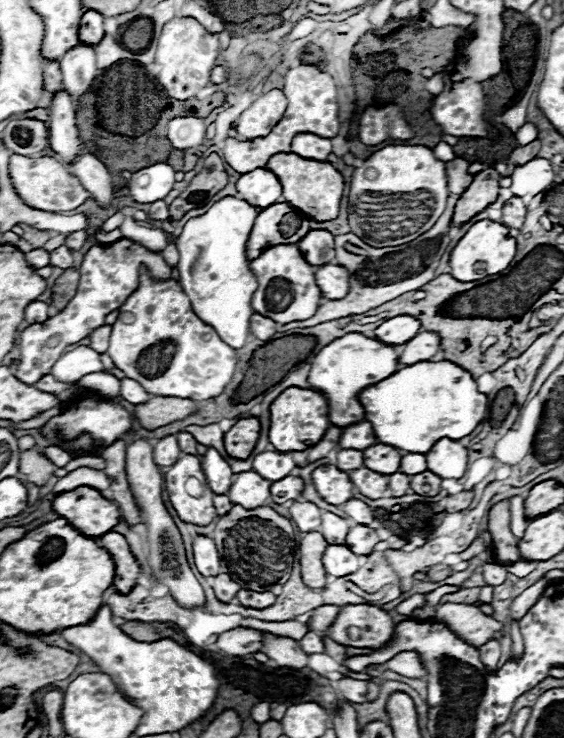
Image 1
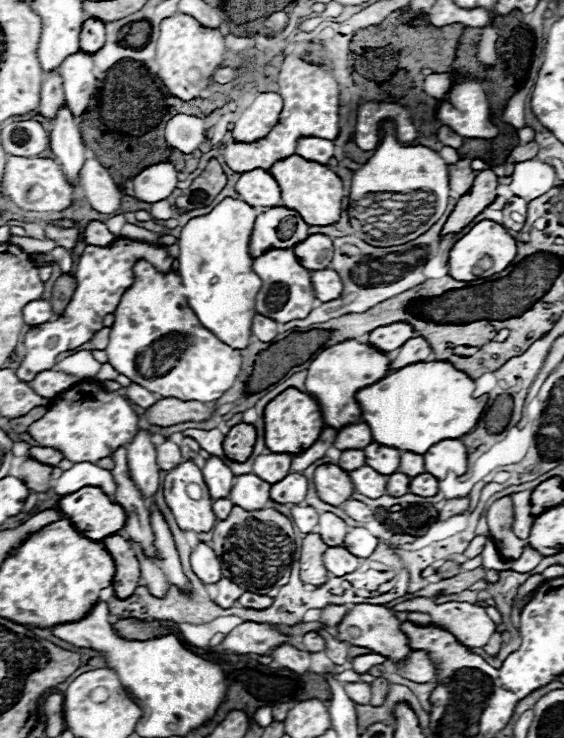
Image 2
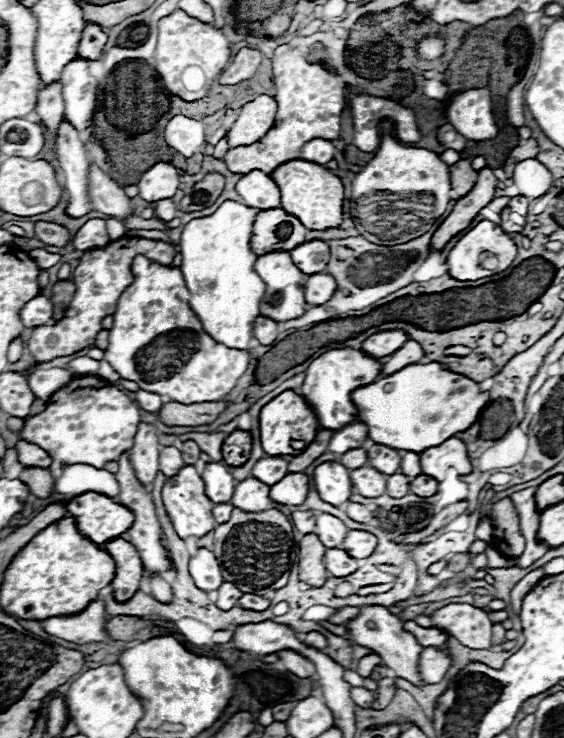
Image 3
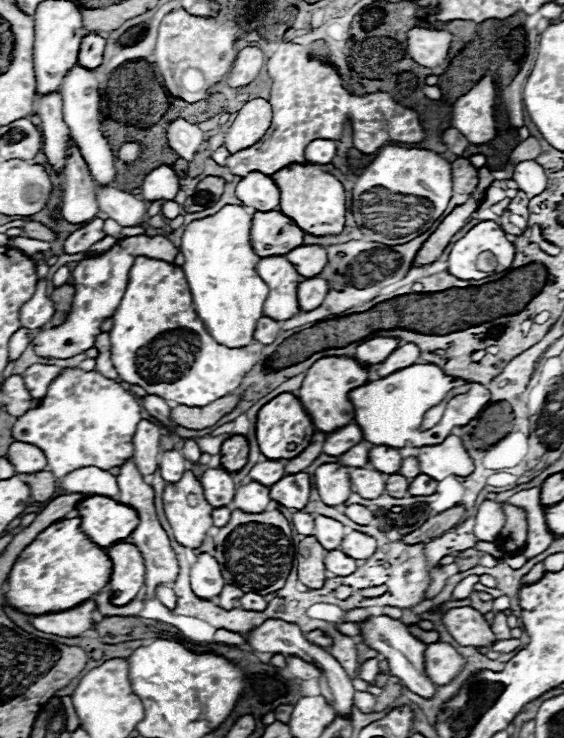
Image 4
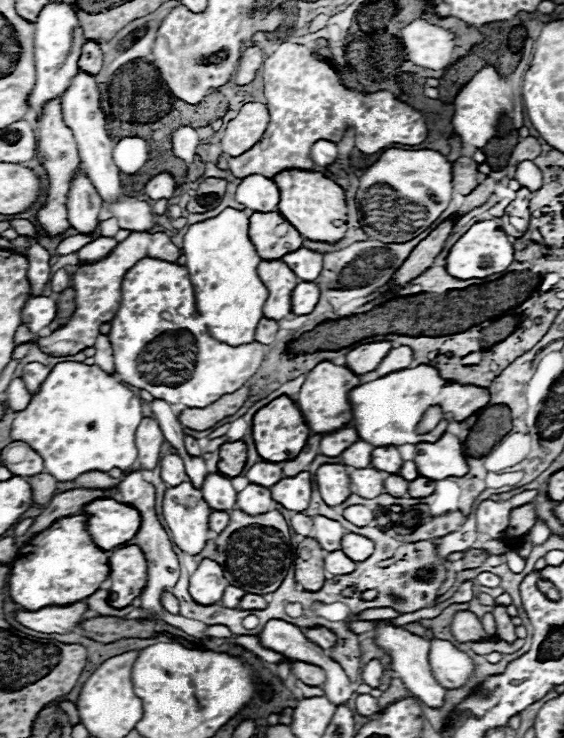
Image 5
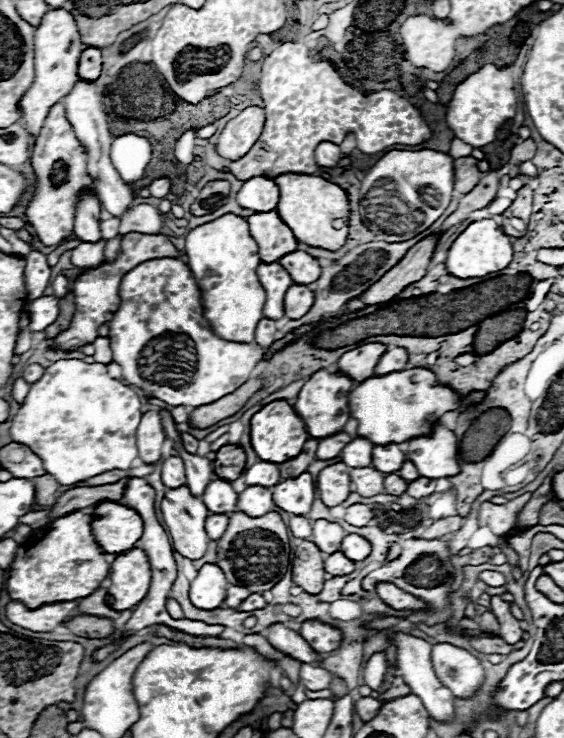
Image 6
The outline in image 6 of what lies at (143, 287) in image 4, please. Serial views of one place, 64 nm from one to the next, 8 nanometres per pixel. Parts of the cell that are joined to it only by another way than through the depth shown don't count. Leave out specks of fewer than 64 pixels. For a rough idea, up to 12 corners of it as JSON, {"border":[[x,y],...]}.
{"border":[[180,258],[122,278],[122,378],[170,406],[240,388],[262,360],[204,318]]}

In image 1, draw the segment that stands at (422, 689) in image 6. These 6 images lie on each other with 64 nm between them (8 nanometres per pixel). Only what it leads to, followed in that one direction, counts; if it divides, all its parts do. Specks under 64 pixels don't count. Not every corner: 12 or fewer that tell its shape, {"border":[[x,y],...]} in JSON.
{"border":[[348,604],[328,636],[344,646],[382,648],[396,622],[372,604]]}

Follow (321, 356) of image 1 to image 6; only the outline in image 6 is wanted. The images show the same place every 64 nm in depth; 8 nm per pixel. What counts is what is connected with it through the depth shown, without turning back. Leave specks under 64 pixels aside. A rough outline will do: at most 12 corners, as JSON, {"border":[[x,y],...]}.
{"border":[[320,370],[294,400],[310,438],[342,432],[356,382]]}

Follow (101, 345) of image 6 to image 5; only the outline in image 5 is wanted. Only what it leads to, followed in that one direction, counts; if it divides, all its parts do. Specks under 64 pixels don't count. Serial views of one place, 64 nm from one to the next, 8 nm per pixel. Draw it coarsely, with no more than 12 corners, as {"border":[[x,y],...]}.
{"border":[[100,334],[94,344],[95,364],[112,374],[115,366],[108,336]]}

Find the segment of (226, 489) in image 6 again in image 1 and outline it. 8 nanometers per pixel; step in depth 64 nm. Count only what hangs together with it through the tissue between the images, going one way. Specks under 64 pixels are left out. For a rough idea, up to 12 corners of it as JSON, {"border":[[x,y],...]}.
{"border":[[214,448],[202,472],[214,494],[230,490],[232,470]]}

